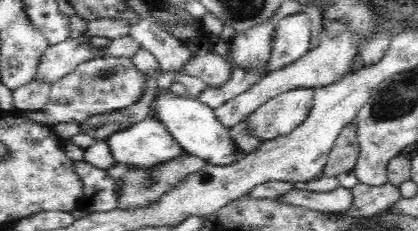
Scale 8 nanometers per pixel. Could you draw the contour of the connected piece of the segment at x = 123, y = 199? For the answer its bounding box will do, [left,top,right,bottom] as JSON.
[105,151,209,211]

